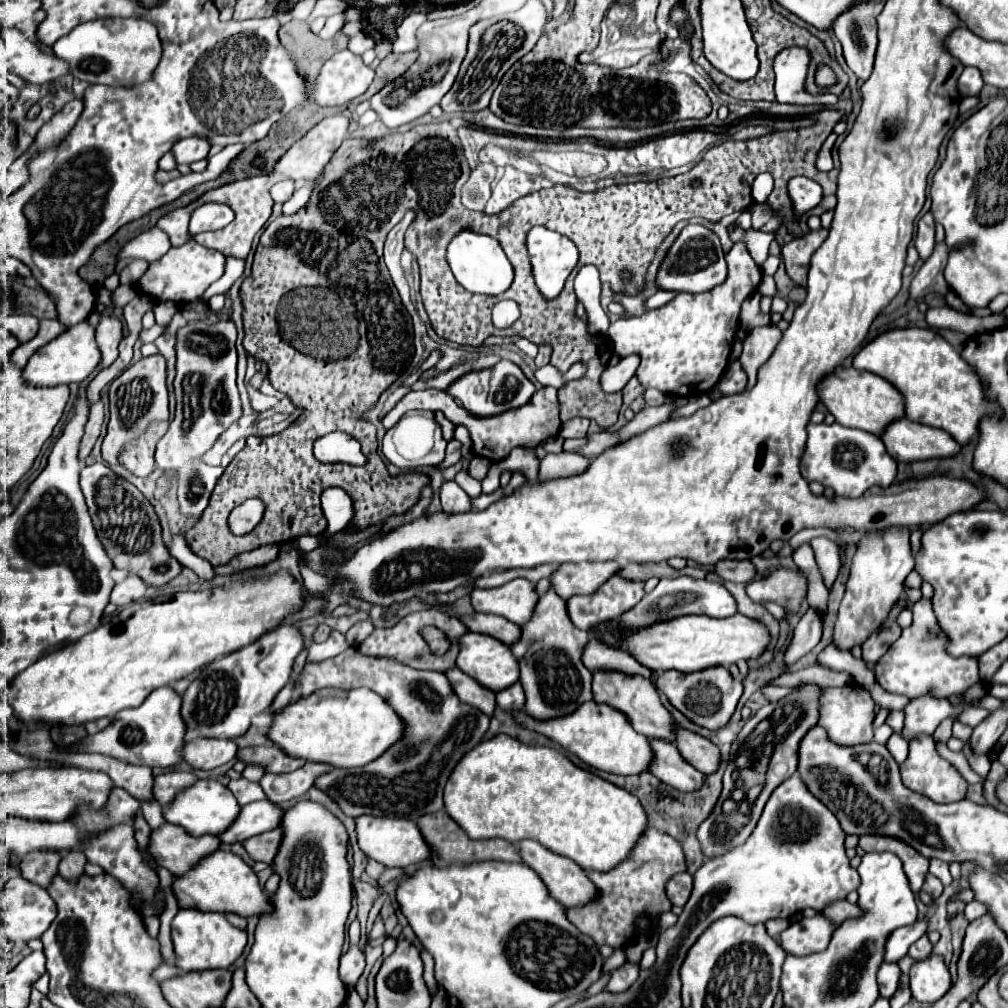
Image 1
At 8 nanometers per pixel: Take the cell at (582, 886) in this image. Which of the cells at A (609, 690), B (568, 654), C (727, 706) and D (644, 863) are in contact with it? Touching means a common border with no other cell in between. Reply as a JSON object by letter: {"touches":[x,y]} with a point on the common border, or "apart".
{"A":"apart","B":"apart","C":"apart","D":{"touches":[592,898]}}

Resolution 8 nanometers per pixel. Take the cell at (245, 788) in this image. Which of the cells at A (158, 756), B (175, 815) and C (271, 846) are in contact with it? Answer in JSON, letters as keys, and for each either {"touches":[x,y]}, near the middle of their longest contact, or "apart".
{"A":"apart","B":{"touches":[233,796]},"C":"apart"}

